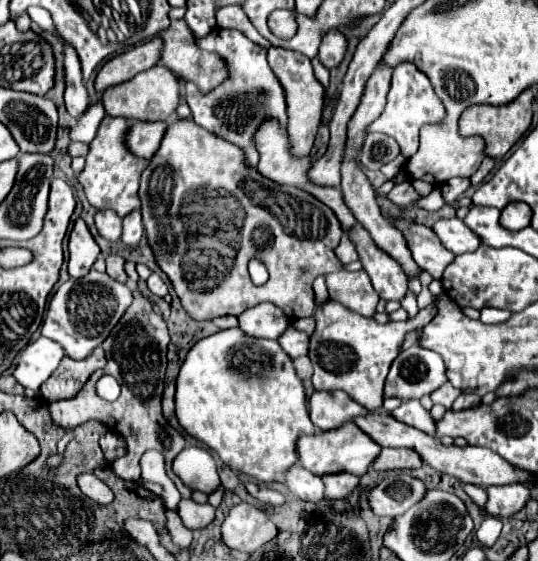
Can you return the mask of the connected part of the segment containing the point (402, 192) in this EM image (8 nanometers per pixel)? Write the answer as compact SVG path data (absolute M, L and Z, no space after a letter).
M404 181L404 183L394 185L394 189L388 193L388 199L394 205L410 205L412 201L420 199L420 195L414 191L414 187L412 187L410 181Z

